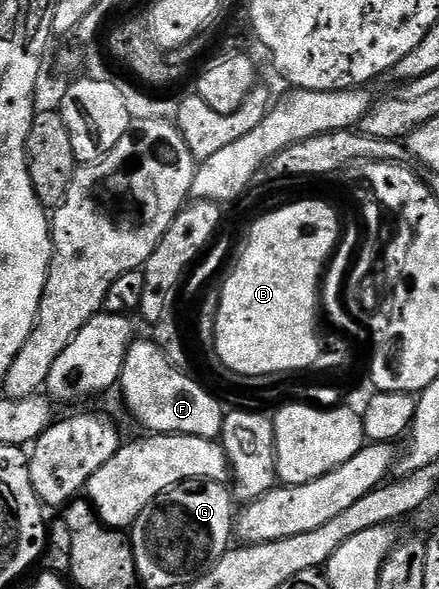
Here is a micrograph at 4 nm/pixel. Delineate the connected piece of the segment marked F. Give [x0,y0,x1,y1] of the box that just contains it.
[118,340,225,439]

